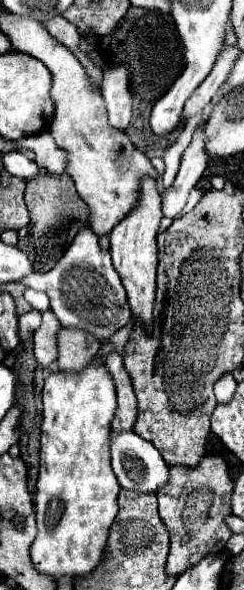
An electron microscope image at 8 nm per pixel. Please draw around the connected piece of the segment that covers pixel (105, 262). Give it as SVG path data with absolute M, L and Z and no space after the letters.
M91 229L81 231L81 235L77 235L69 251L49 273L29 275L29 279L23 279L23 283L49 295L51 311L63 327L79 327L83 331L89 331L99 341L111 339L121 327L131 321L131 307L127 303L121 279L113 269L111 255L109 251L103 251L99 247L97 235L93 235Z

